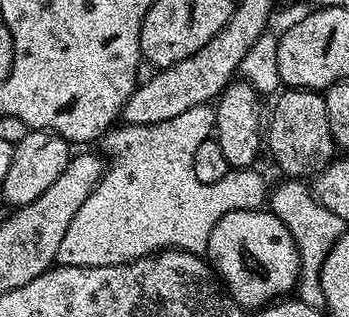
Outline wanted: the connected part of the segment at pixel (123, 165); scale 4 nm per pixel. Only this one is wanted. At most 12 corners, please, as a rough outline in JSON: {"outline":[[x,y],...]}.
{"outline":[[214,107],[106,132],[102,180],[57,262],[205,252],[224,213],[257,211],[258,169],[212,185],[192,157]]}

